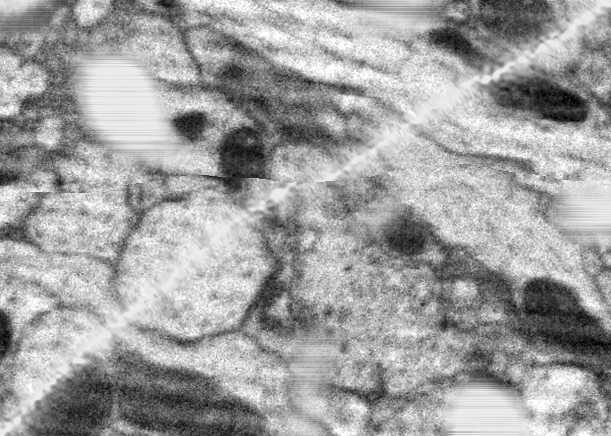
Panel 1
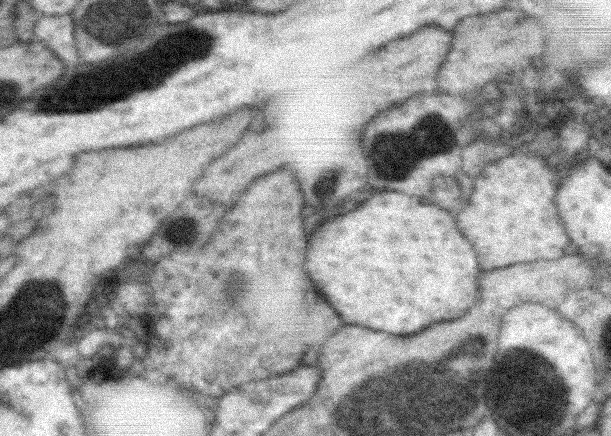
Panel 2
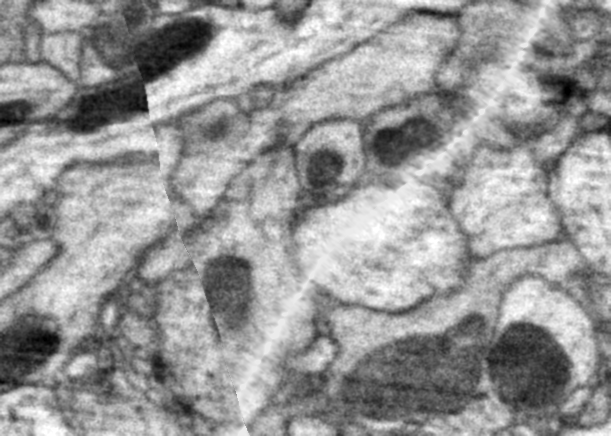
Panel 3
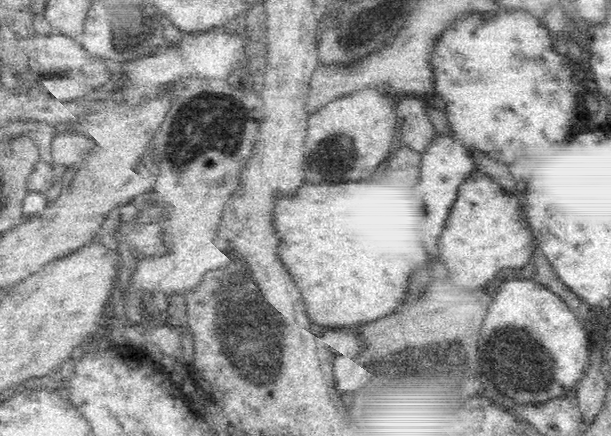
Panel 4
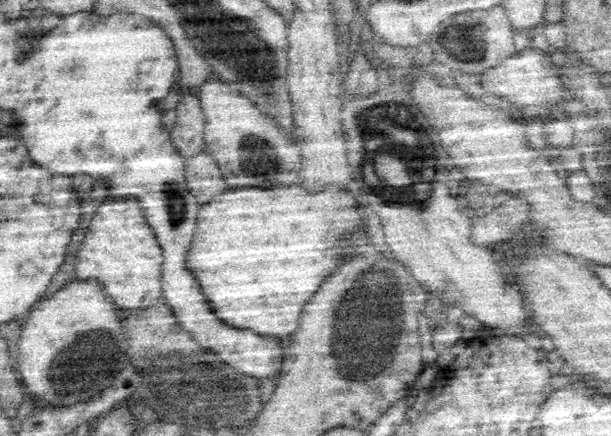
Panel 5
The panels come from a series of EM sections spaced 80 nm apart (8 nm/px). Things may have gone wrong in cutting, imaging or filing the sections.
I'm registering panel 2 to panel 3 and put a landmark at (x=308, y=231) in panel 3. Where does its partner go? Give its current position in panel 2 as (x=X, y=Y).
(x=316, y=237)

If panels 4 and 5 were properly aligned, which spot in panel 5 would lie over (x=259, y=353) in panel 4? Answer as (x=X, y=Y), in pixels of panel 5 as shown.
(x=361, y=344)

